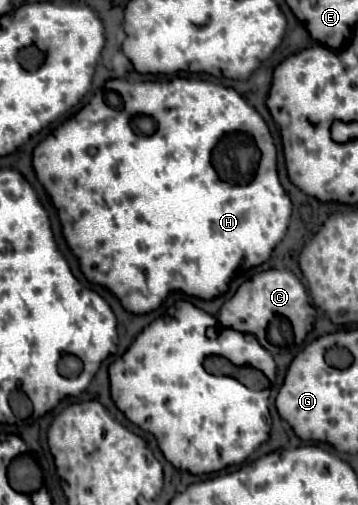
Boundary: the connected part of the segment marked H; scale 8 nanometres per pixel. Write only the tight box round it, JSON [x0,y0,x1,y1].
[32,77,292,315]

